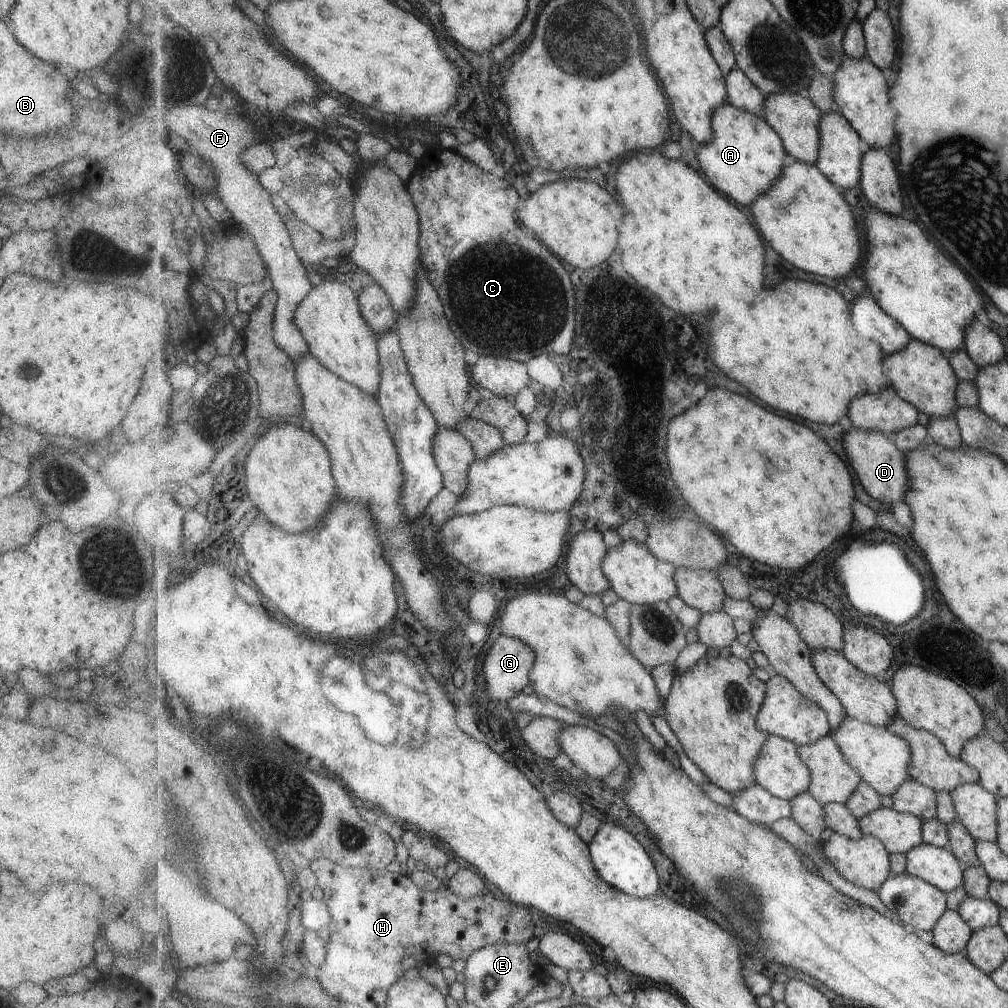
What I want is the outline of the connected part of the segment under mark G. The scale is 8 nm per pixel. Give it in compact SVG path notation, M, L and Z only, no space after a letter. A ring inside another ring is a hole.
M501 634L485 656L483 674L493 700L510 701L530 684L536 652L524 640Z

